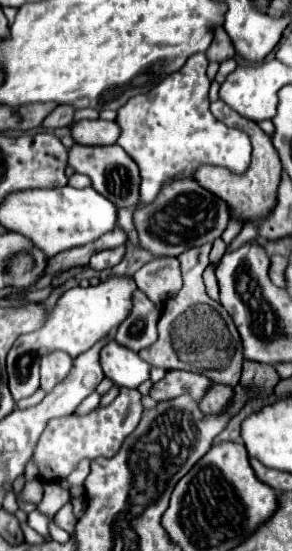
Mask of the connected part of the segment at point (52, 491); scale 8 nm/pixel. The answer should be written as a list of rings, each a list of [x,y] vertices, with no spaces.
[[[42,481],[44,483],[44,497],[38,503],[38,511],[60,511],[60,507],[70,501],[68,489],[62,489],[54,481]]]

